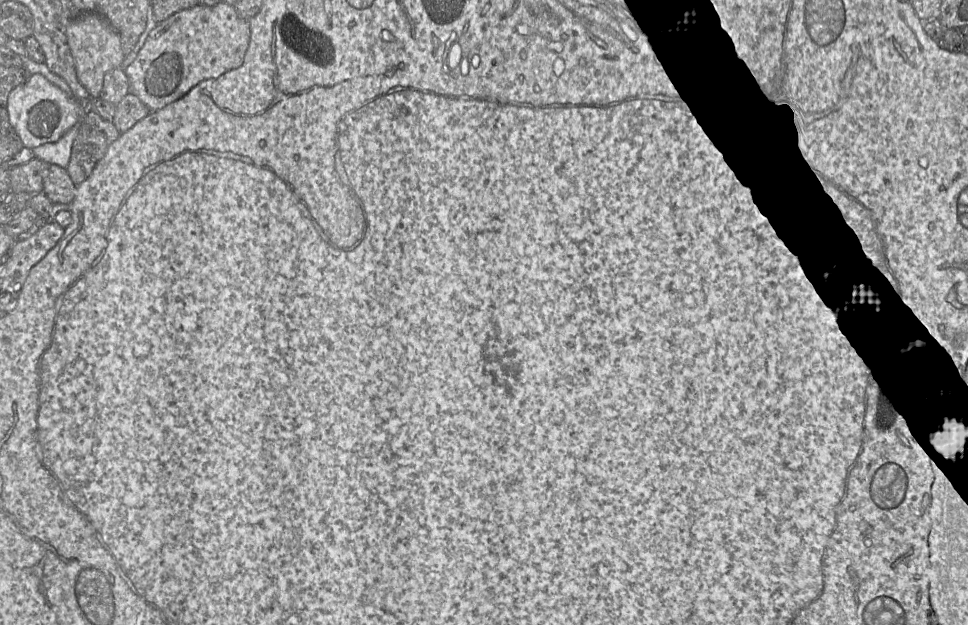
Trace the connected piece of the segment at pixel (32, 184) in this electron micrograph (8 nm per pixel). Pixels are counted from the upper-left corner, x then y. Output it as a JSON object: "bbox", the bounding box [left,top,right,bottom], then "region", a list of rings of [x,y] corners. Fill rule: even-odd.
{"bbox":[9,158,52,194],"region":[[[34,158],[26,164],[9,170],[10,192],[38,194],[43,192],[43,179],[52,164]]]}

